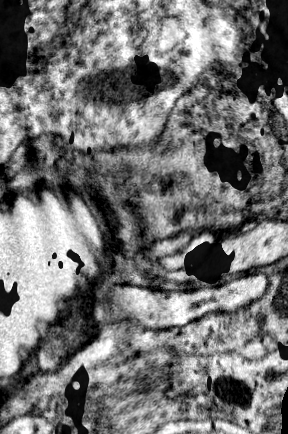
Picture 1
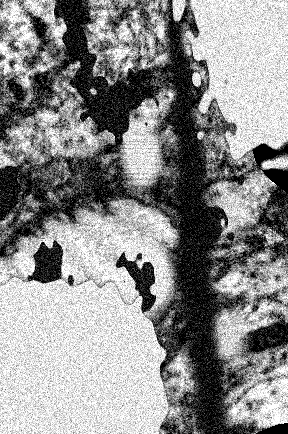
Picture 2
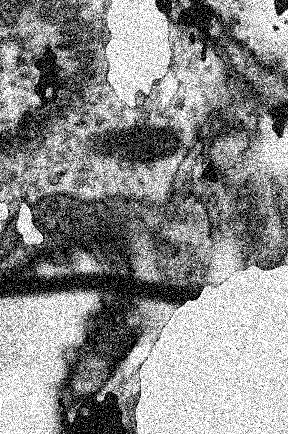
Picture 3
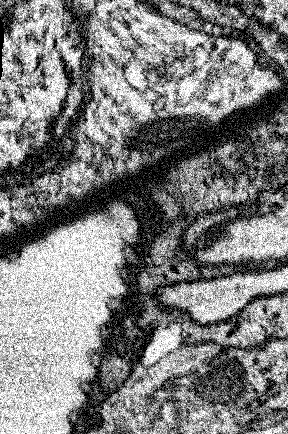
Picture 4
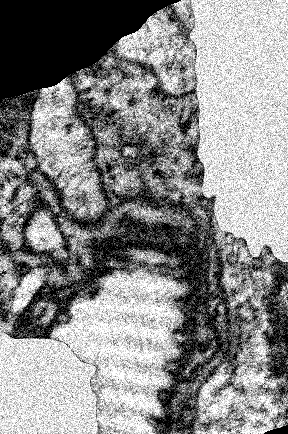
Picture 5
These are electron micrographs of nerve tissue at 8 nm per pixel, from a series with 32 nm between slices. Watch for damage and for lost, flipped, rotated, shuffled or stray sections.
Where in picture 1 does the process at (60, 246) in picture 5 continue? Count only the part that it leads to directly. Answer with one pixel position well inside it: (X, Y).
(161, 311)

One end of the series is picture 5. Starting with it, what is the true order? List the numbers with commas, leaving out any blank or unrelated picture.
5, 2, 4, 3, 1

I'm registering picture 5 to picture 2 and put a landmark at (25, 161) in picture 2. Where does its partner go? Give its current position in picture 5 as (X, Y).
(241, 337)

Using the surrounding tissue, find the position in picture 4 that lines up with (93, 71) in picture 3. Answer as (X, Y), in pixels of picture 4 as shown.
(87, 61)

